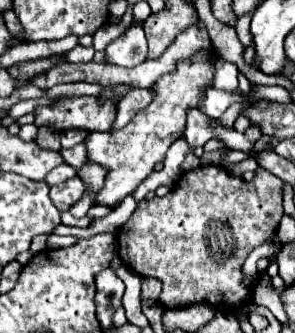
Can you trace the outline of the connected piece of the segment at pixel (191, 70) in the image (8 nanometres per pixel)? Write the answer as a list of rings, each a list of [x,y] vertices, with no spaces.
[[[203,55],[195,57],[195,61],[183,61],[179,69],[167,77],[161,77],[155,85],[155,99],[151,105],[135,115],[131,123],[123,129],[111,129],[105,133],[89,133],[85,139],[87,159],[91,163],[107,169],[103,189],[99,189],[95,197],[95,205],[117,205],[127,195],[131,195],[139,183],[153,171],[153,165],[165,161],[165,153],[173,141],[183,137],[187,109],[197,107],[201,89],[213,85],[213,63],[215,57]]]

